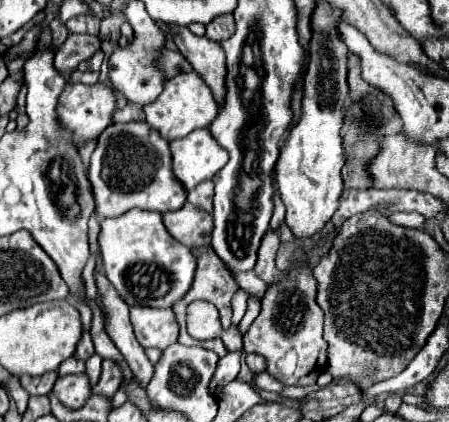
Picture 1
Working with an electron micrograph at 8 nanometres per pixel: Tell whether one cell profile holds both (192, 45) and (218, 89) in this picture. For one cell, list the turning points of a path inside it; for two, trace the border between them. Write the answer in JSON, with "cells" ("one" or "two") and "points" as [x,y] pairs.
{"cells":"one","points":[[204,67]]}

